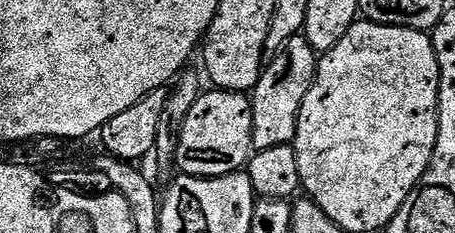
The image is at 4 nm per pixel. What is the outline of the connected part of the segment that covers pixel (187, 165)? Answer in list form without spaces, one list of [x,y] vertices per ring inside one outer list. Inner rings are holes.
[[[212,88],[200,93],[193,111],[181,127],[181,139],[175,152],[178,172],[188,177],[220,177],[238,173],[253,156],[253,107],[246,93],[231,93]]]

